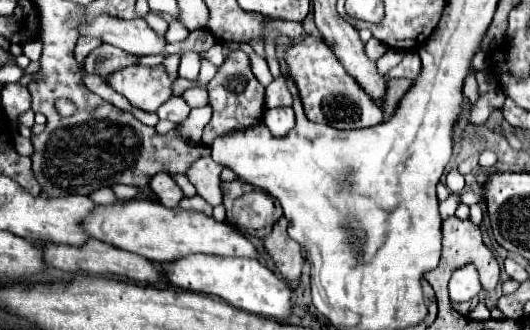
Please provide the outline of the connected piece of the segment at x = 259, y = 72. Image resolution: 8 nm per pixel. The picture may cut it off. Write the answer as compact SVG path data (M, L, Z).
M252 54L252 56L250 56L250 62L252 62L252 72L254 72L254 76L260 80L262 86L268 86L268 84L272 82L272 74L270 74L270 70L268 70L266 60L264 60L262 56L258 56L258 54Z

